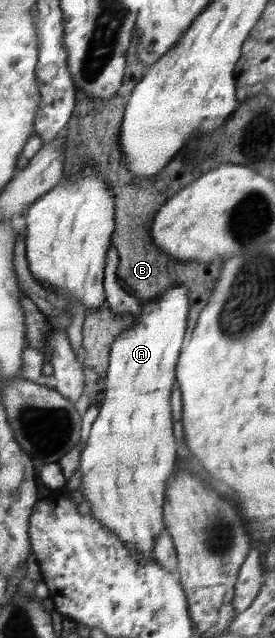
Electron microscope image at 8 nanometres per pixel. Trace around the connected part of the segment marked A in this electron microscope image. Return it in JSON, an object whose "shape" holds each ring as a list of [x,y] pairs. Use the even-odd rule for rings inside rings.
{"shape":[[[174,286],[168,292],[150,303],[140,303],[141,312],[140,318],[135,319],[134,326],[130,330],[122,332],[111,346],[111,354],[109,355],[109,369],[104,376],[106,389],[102,392],[104,400],[100,401],[99,414],[92,424],[90,435],[86,446],[81,453],[79,461],[79,469],[82,472],[80,489],[83,493],[83,498],[90,503],[91,515],[97,519],[104,527],[109,527],[110,531],[114,532],[126,547],[129,547],[136,553],[153,553],[154,540],[160,536],[160,533],[165,531],[165,512],[164,505],[166,502],[166,481],[172,475],[174,469],[174,461],[176,461],[176,439],[174,439],[174,431],[172,431],[172,415],[170,415],[170,393],[174,389],[174,369],[177,369],[178,357],[180,355],[180,347],[182,347],[182,339],[184,337],[184,329],[188,329],[190,297],[188,288],[184,286]]]}

